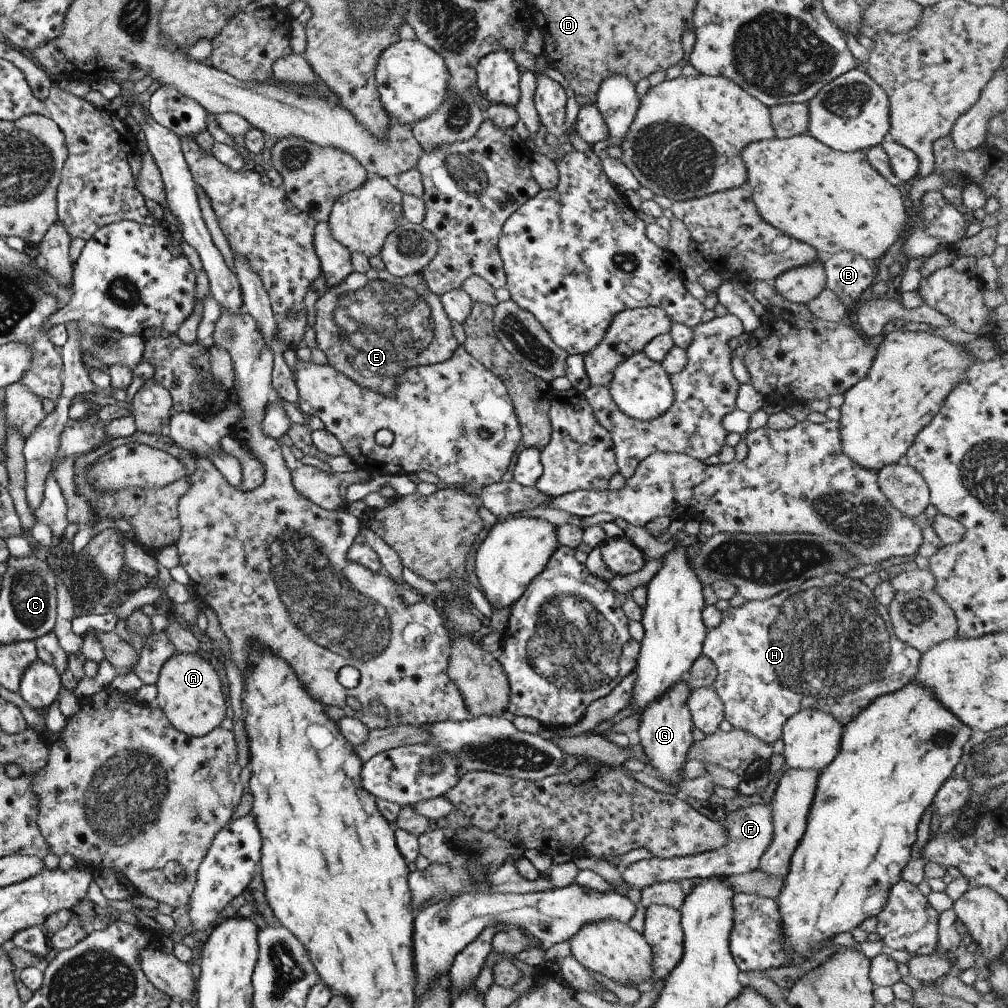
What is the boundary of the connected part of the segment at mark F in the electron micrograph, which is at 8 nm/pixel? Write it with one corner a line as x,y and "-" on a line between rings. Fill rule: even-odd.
754,804
742,806
725,812
722,826
725,829
727,841
718,849
698,855
675,857
672,859
652,858
630,864
622,874
622,880
628,888
642,891
648,886
669,881
692,880
692,878
708,879
713,877
728,877
753,872
758,866
762,854
773,840
772,804

